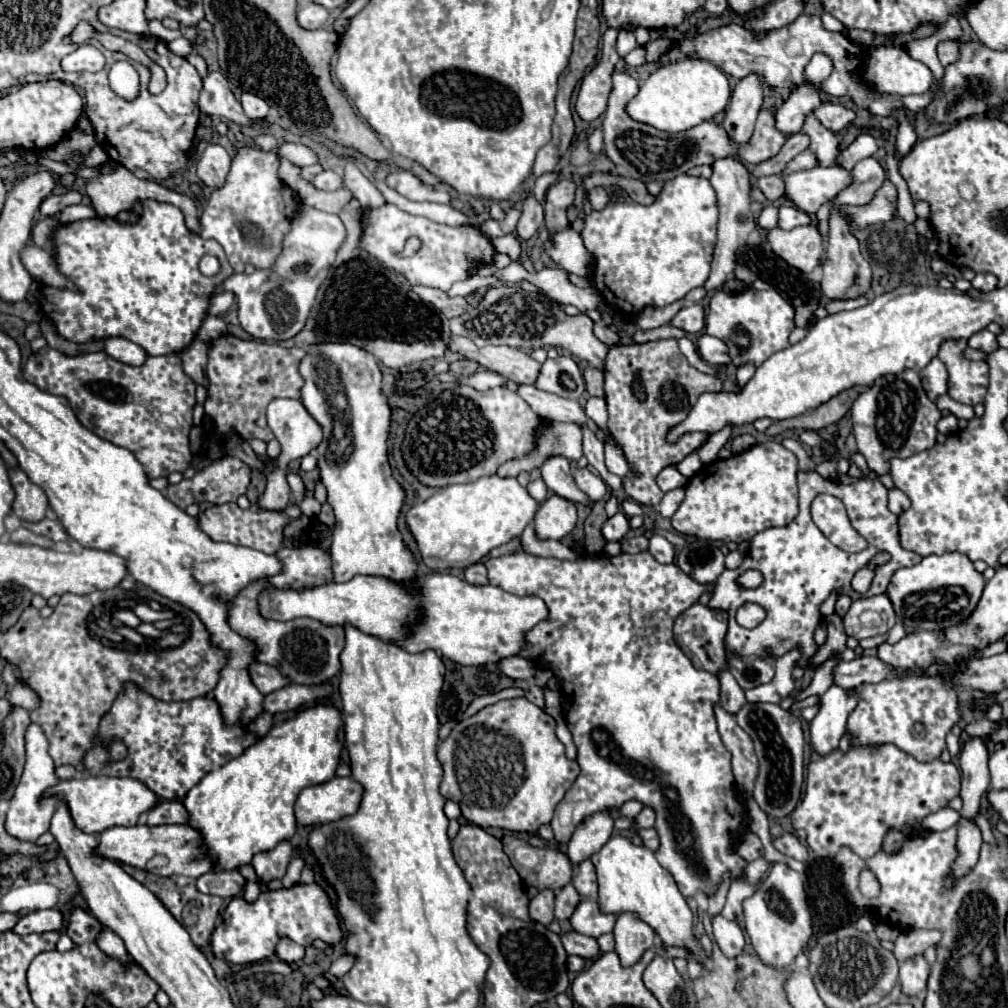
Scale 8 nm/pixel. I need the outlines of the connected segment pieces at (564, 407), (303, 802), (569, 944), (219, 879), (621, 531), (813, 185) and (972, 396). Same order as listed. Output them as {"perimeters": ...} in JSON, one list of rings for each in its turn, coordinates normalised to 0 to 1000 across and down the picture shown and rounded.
{"perimeters":[[[[514,383],[514,391],[526,401],[526,405],[536,415],[548,415],[550,419],[569,419],[577,425],[585,425],[593,437],[597,437],[597,438],[605,437],[603,427],[597,427],[587,415],[583,415],[579,405],[573,399],[556,395],[552,391],[538,389],[530,383]]],[[[335,772],[302,782],[294,794],[296,819],[315,819],[337,813],[355,804],[359,780],[349,772]]],[[[562,925],[562,927],[558,927],[558,935],[560,935],[560,940],[563,942],[563,946],[577,948],[579,952],[589,952],[591,948],[595,948],[591,931],[585,931],[585,929],[579,929],[573,925]]],[[[236,863],[206,865],[206,867],[200,867],[194,873],[194,881],[198,885],[212,887],[212,889],[218,889],[218,891],[232,891],[232,889],[236,889],[242,877],[244,877],[244,873],[240,871],[240,867]]],[[[613,506],[607,514],[603,514],[599,520],[597,520],[597,532],[601,536],[617,536],[619,530],[625,526],[623,522],[623,514],[617,506]]],[[[810,165],[806,169],[780,175],[778,183],[780,194],[784,194],[784,198],[794,208],[808,214],[815,202],[827,198],[837,187],[845,183],[845,179],[845,171],[835,165]]],[[[940,335],[935,339],[931,355],[938,361],[940,371],[942,371],[942,387],[940,391],[954,399],[954,401],[974,401],[978,385],[980,385],[980,361],[974,359],[964,359],[954,353],[954,347],[958,345],[960,337],[952,335]]]]}

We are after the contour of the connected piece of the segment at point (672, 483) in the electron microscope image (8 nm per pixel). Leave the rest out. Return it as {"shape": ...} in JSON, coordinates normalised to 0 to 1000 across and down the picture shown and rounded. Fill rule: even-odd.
{"shape":[[[663,462],[663,464],[657,464],[655,470],[651,474],[663,474],[663,478],[655,478],[655,484],[659,488],[667,486],[667,484],[673,484],[673,482],[679,482],[681,480],[681,474],[669,464],[669,462]]]}

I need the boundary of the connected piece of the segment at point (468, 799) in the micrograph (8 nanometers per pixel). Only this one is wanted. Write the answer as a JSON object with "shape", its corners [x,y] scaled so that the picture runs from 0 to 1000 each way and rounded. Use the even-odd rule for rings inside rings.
{"shape":[[[524,692],[496,694],[454,716],[446,730],[435,740],[435,754],[440,762],[437,788],[442,794],[456,798],[458,810],[476,821],[532,827],[538,817],[546,817],[552,798],[562,790],[575,768],[575,760],[565,756],[560,744],[560,738],[552,732],[552,714],[546,708],[528,698]]]}

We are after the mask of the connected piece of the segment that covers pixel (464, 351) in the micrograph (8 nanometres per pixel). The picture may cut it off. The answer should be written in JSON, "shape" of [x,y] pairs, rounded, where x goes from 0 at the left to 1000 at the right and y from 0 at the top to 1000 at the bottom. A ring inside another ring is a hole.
{"shape":[[[448,333],[448,349],[458,351],[460,355],[472,357],[482,367],[494,369],[502,377],[512,381],[530,381],[538,361],[532,359],[524,349],[506,345],[506,343],[470,343],[468,337],[458,333]]]}

